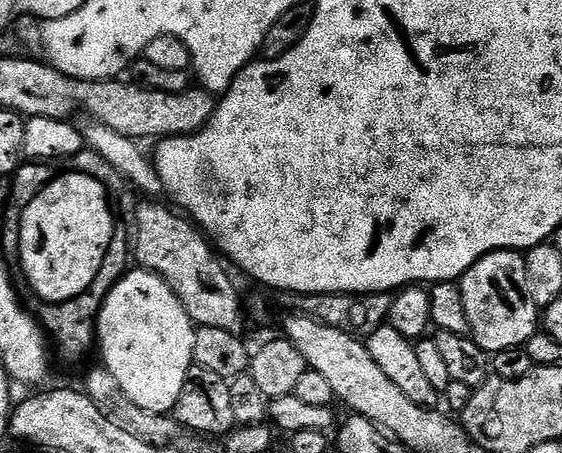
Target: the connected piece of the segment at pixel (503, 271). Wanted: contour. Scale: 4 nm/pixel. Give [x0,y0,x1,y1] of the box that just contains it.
[459,250,541,355]

